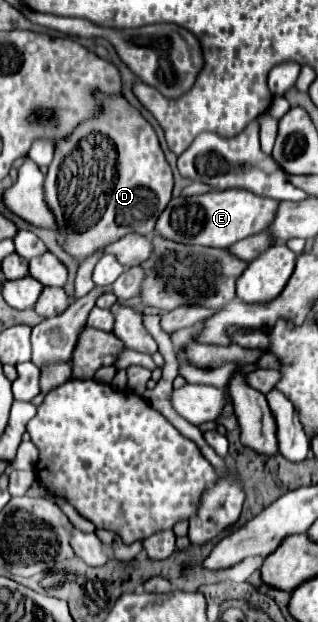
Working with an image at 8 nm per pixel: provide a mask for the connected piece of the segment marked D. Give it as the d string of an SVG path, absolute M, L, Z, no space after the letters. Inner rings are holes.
M112 96L104 100L104 110L96 120L80 124L68 140L56 144L56 154L46 174L44 192L48 206L56 216L60 234L66 240L64 250L76 258L84 258L126 234L150 236L160 212L170 202L172 186L172 168L164 158L154 128L134 106L128 104L124 96Z

